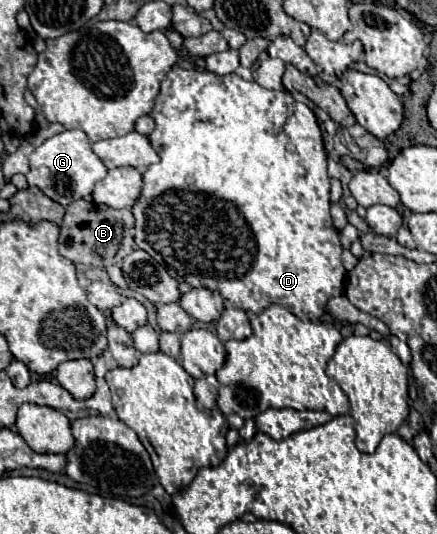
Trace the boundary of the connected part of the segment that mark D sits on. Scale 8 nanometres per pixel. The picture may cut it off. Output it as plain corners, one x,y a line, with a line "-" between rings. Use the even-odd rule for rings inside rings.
173,66
165,76
165,80
161,82
161,92
155,98
151,116
155,118
155,130
149,134
149,142
157,150
161,162
151,164
143,174
145,184
137,204
133,206
135,244
143,248
153,260
163,264
175,280
189,282
193,288
205,286
209,290
217,290
225,300
231,300
241,310
261,314
271,304
279,304
305,322
317,322
325,312
325,302
333,296
343,294
347,270
343,268
341,262
343,248
339,242
339,232
333,228
333,220
329,214
331,180
327,176
327,152
323,148
321,130
311,108
303,102
297,102
287,90
269,90
253,80
251,82
243,80
237,74
217,76
207,70
199,72
199,70
183,70
179,66

